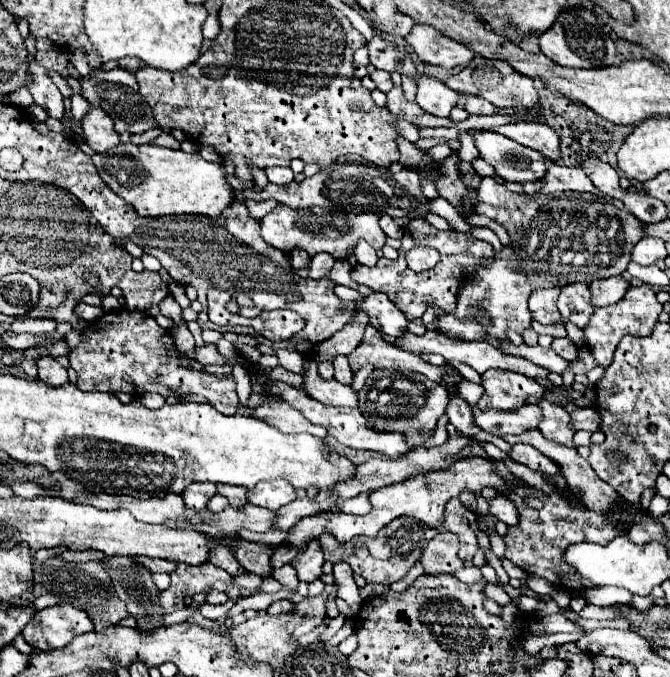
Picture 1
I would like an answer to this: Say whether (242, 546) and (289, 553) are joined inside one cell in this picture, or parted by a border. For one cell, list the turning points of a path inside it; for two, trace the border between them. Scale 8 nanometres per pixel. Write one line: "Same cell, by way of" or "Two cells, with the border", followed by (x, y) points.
Two cells, with the border (272, 568), (271, 557), (275, 554), (275, 548)

